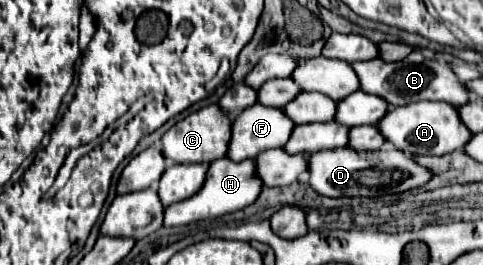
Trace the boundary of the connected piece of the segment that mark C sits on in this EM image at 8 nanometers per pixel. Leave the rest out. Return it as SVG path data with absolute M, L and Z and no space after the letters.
M210 105L204 107L196 113L190 113L186 119L178 121L164 137L162 137L162 153L166 159L172 159L176 163L202 163L208 161L212 163L218 157L226 157L228 153L228 143L230 143L230 125L232 119L230 115L222 113L218 109L220 105Z

